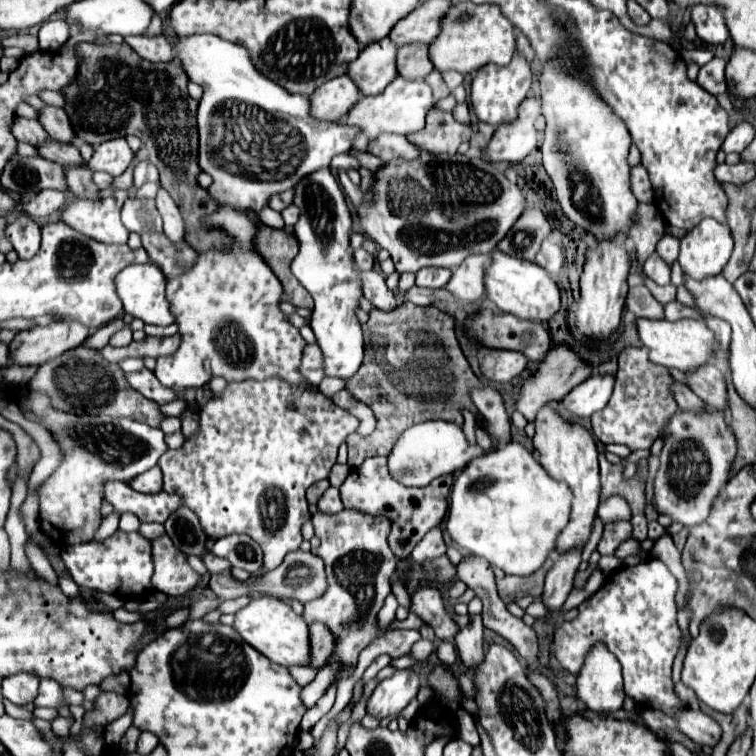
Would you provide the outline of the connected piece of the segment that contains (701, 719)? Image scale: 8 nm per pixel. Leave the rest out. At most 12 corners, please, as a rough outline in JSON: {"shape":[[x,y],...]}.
{"shape":[[683,709],[677,727],[699,745],[715,745],[721,727],[703,711]]}

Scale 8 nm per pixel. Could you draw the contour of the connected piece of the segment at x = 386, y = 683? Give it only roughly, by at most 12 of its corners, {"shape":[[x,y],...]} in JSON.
{"shape":[[395,671],[367,701],[379,719],[399,713],[417,697],[419,671]]}

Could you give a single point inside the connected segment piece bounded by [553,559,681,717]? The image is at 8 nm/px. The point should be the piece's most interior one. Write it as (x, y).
(633, 614)

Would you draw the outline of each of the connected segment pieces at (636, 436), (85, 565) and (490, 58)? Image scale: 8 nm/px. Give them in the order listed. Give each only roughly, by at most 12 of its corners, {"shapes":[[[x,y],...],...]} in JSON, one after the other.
{"shapes":[[[625,347],[609,403],[591,417],[605,445],[651,449],[677,411],[673,377]],[[115,531],[61,551],[79,587],[145,595],[151,543]],[[457,3],[429,47],[437,71],[509,65],[515,27],[497,5]]]}

